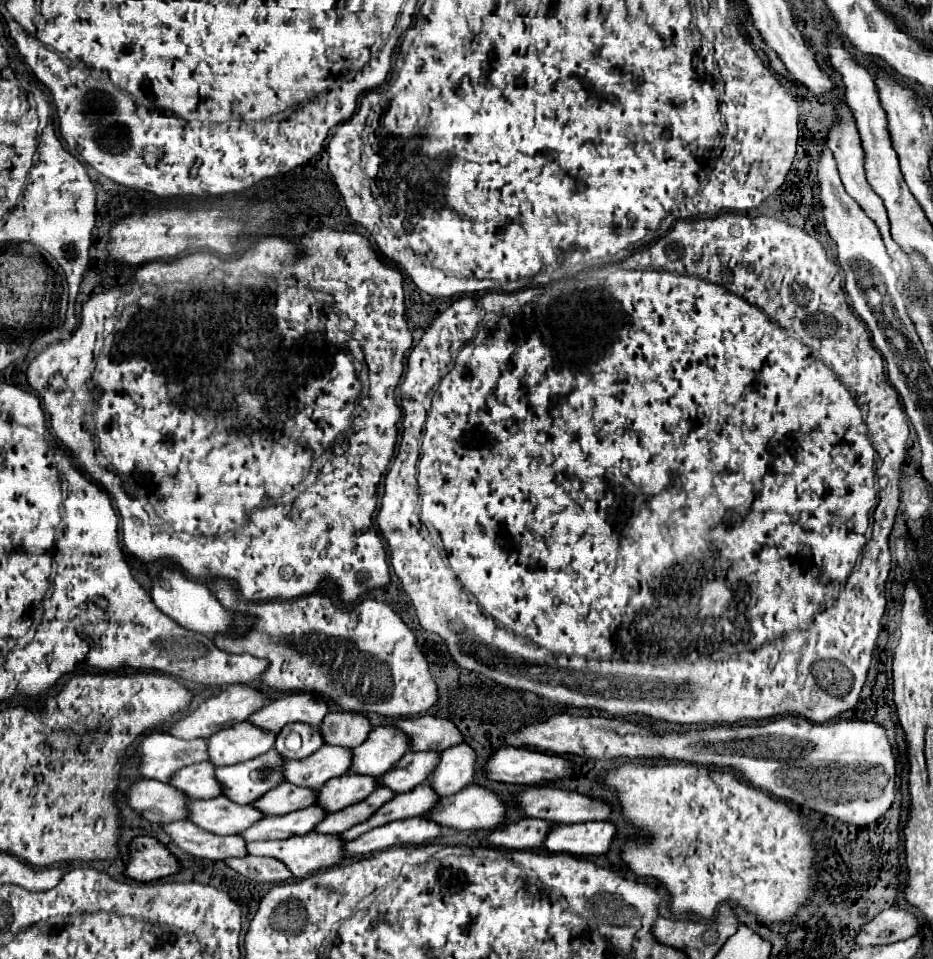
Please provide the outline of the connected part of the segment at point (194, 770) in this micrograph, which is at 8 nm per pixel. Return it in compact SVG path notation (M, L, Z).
M194 763L188 767L182 767L170 777L170 785L182 791L188 799L212 799L220 795L220 785L212 781L212 769L214 765Z

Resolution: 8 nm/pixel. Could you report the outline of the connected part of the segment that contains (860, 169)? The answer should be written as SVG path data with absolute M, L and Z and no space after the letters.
M832 101L832 107L834 107L834 113L836 113L836 121L830 125L828 129L828 147L832 149L834 157L836 157L836 163L838 163L838 171L840 171L840 177L842 177L842 183L844 183L844 189L848 191L848 195L852 195L852 199L864 209L864 213L876 223L876 227L880 229L880 235L882 235L882 241L886 245L886 251L888 255L892 257L892 261L896 265L900 265L900 275L898 275L898 287L900 291L904 289L906 281L910 279L912 275L912 269L908 269L908 257L906 253L900 249L900 245L892 239L890 235L890 221L888 221L888 215L886 215L886 207L882 203L882 199L874 193L874 189L868 185L866 177L864 177L864 151L860 149L860 135L856 133L856 125L854 125L854 117L850 113L850 109L846 107L844 101Z

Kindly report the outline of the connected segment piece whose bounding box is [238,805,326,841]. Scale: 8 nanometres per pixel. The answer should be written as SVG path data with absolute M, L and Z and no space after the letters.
M316 805L308 809L298 809L296 813L288 813L284 817L264 817L256 821L256 825L238 833L244 841L260 841L260 839L286 839L294 835L306 835L324 819L324 811Z

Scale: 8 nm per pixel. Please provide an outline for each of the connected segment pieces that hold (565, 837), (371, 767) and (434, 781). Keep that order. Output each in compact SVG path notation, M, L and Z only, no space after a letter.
M588 821L574 825L556 825L544 837L544 849L550 853L602 855L610 849L616 827L610 821Z
M374 727L368 739L352 749L348 773L380 777L380 773L388 773L406 751L408 741L404 741L404 733L396 733L392 727Z
M458 743L440 753L438 765L428 775L426 783L434 789L438 797L448 797L448 793L458 793L468 787L476 773L476 753L466 745Z

